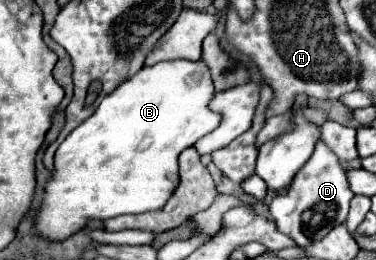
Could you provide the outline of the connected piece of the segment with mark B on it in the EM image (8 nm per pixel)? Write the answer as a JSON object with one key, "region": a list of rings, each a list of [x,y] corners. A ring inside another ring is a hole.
{"region":[[[170,60],[144,66],[136,76],[108,94],[98,110],[68,134],[54,156],[54,170],[44,188],[44,198],[34,214],[34,232],[48,242],[64,242],[84,230],[90,220],[108,220],[120,214],[160,210],[178,186],[178,154],[220,124],[220,116],[208,110],[214,86],[208,68],[198,62]]]}

